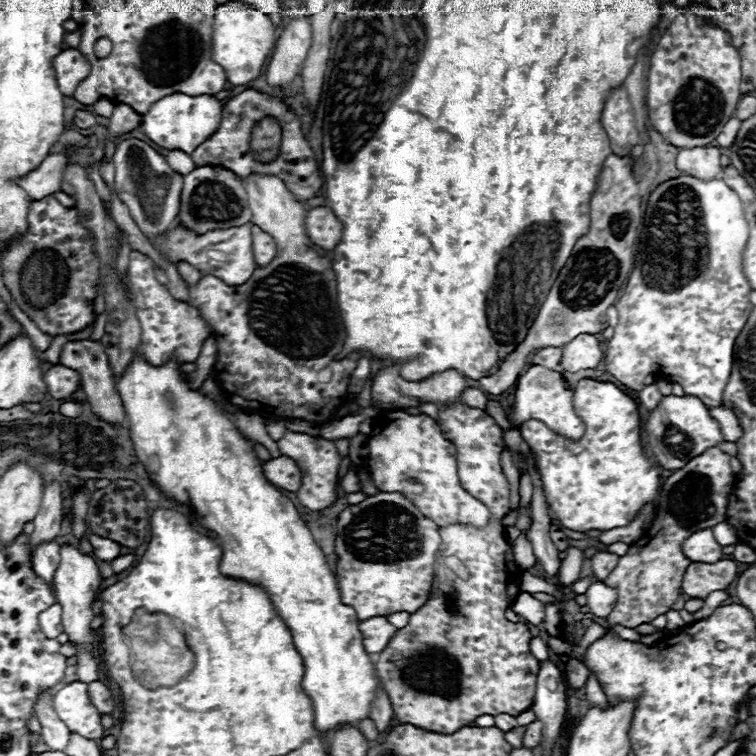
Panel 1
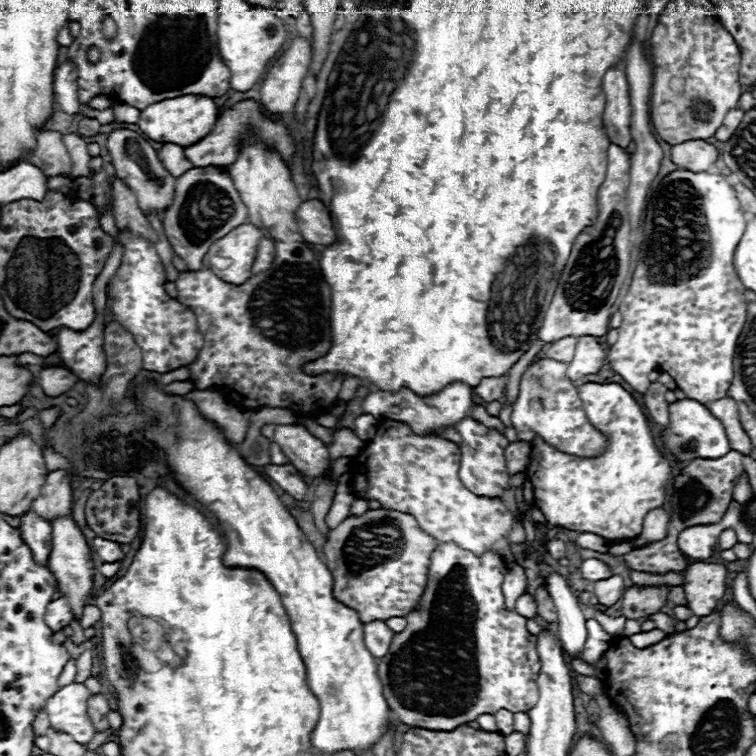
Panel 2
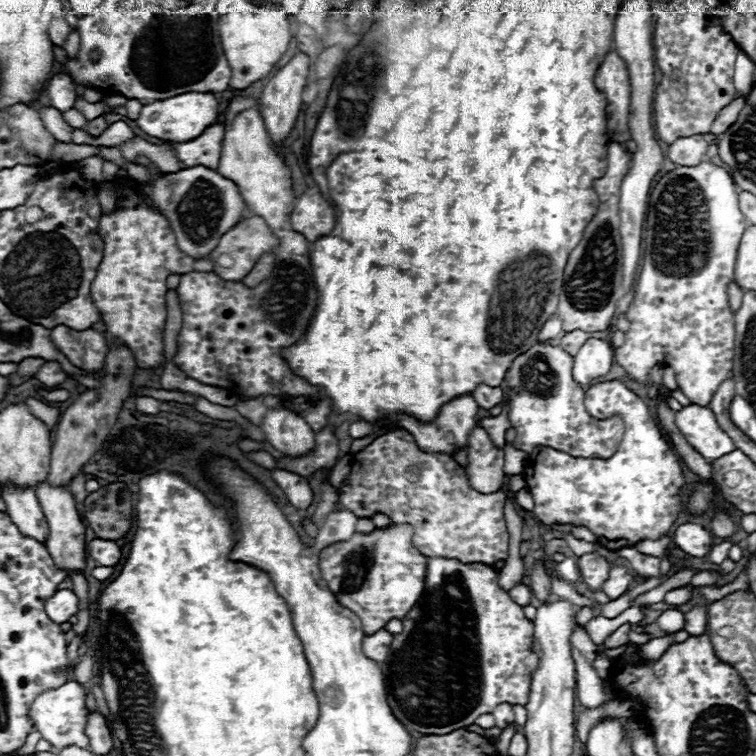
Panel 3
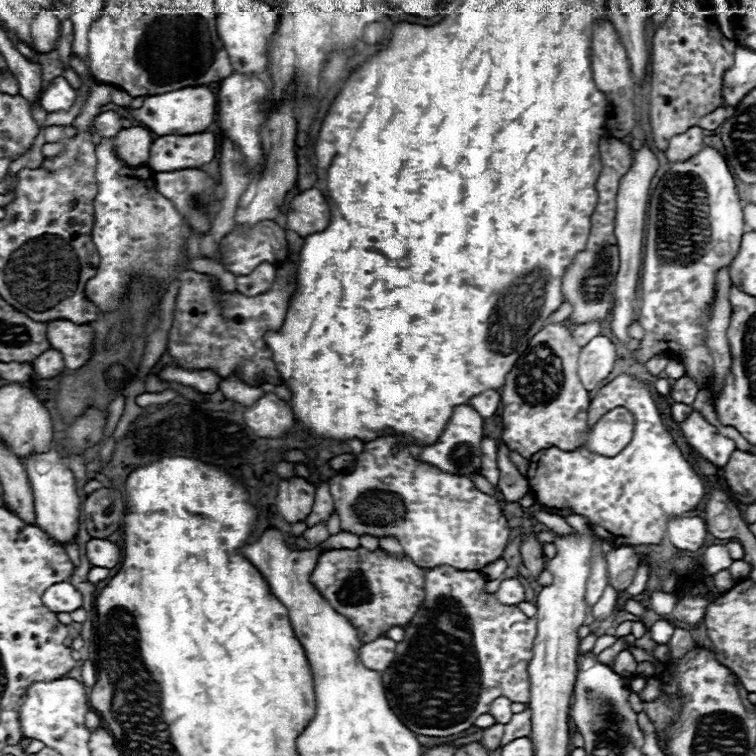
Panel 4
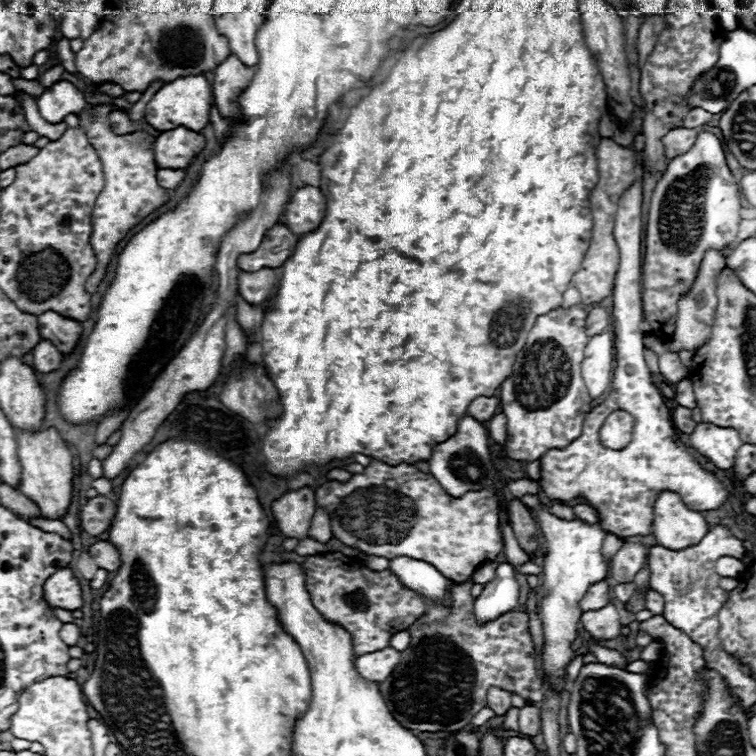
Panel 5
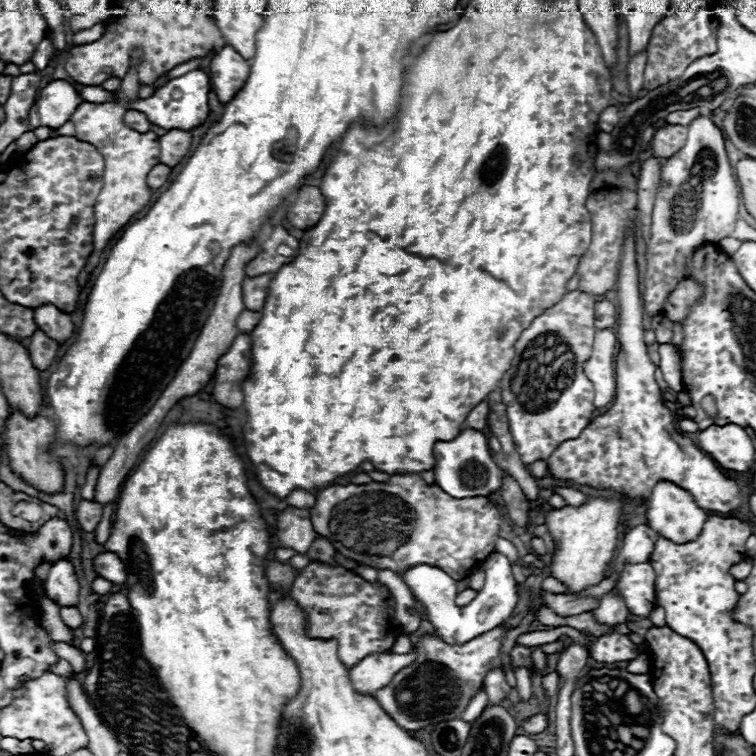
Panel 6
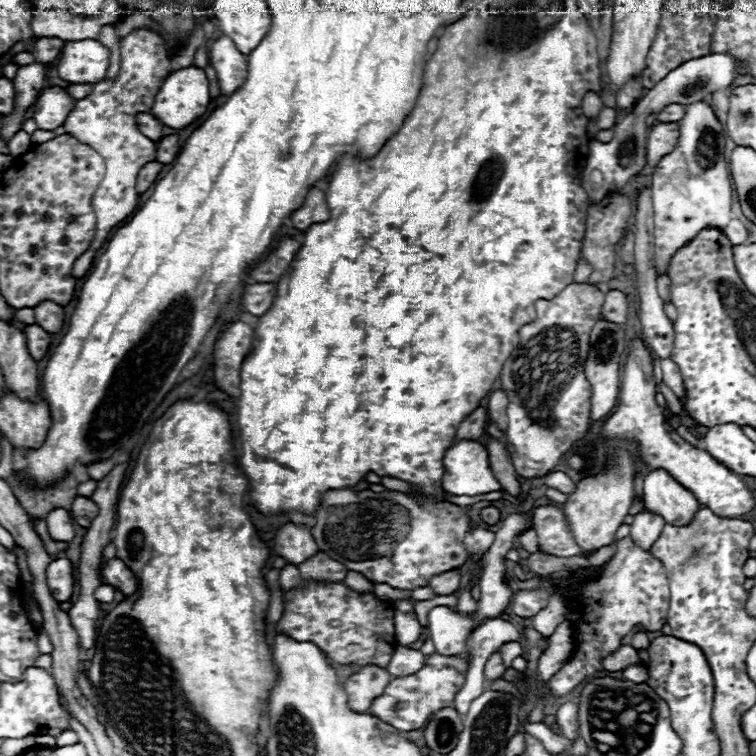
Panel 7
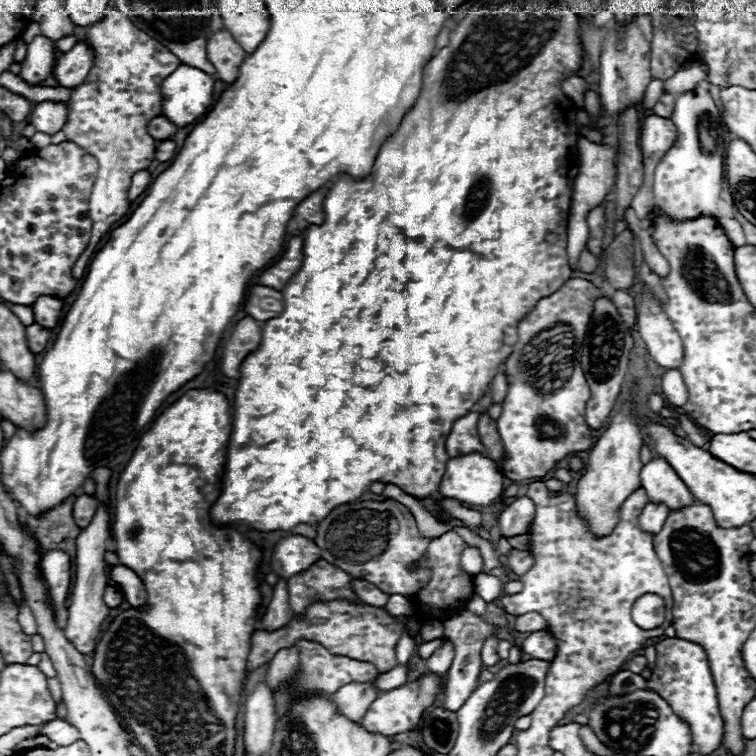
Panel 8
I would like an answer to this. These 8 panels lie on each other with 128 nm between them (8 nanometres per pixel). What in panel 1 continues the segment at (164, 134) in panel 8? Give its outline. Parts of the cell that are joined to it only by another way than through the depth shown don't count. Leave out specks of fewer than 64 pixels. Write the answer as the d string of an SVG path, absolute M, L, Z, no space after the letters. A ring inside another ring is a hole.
M78 110L76 116L74 116L74 126L78 128L92 128L96 124L96 116L90 114L90 112L84 112L84 110Z

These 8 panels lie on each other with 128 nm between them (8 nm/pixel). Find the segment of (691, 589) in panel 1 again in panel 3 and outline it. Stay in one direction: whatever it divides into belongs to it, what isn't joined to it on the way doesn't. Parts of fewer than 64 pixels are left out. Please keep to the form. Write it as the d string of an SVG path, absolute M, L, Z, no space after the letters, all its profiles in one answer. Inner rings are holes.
M696 606L694 610L690 610L688 616L686 616L684 630L686 630L690 636L704 634L704 632L706 632L706 608Z

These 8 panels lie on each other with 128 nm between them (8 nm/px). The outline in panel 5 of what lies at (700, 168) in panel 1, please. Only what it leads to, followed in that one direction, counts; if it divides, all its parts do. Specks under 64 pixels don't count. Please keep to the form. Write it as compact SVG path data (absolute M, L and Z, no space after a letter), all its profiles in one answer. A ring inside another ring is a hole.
M672 128L664 138L664 154L666 158L674 158L686 150L690 150L690 146L694 144L696 136L698 136L700 128Z

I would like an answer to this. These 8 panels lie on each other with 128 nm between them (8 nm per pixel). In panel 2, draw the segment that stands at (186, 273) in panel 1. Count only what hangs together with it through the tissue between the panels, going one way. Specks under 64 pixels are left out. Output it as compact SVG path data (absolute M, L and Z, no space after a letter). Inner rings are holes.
M190 168L176 178L174 202L162 212L164 234L170 240L174 252L190 266L190 270L200 270L204 266L204 256L212 242L226 236L240 224L248 220L248 210L228 176L226 168Z

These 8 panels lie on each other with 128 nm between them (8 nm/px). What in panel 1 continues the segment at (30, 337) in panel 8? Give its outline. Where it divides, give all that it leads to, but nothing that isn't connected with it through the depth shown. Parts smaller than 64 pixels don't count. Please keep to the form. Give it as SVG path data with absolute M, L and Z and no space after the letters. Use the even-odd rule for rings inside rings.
M52 366L44 374L46 390L52 398L68 398L72 392L80 388L80 376L76 370L70 370L66 366Z

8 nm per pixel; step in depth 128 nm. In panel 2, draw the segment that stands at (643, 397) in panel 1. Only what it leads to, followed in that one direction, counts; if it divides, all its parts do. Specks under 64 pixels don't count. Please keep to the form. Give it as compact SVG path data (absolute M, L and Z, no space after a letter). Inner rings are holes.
M652 382L650 388L644 392L644 406L650 414L650 418L660 424L662 428L666 428L670 424L670 412L668 412L668 402L664 400L666 394L666 386L660 382Z

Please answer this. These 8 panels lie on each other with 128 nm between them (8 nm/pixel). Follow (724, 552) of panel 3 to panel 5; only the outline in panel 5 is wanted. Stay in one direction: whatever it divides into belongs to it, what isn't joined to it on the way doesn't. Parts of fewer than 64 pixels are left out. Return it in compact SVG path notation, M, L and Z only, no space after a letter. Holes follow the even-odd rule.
M724 556L722 560L718 560L716 564L716 572L720 576L728 576L728 578L740 578L746 572L746 566L742 564L742 560L732 558L732 556Z

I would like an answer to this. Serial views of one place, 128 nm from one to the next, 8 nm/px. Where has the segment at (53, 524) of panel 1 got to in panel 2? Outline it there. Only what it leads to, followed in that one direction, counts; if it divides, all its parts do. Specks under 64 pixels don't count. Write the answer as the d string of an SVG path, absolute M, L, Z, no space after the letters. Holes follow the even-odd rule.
M54 470L48 474L32 508L46 520L66 514L72 508L72 472Z

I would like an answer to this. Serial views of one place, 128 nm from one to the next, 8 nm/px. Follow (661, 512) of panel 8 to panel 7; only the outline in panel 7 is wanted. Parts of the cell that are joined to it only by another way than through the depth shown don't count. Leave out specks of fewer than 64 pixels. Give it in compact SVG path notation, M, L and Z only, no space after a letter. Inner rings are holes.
M644 510L634 516L634 522L630 524L630 536L634 538L634 542L638 542L638 546L648 550L658 540L664 524L666 522L662 516Z

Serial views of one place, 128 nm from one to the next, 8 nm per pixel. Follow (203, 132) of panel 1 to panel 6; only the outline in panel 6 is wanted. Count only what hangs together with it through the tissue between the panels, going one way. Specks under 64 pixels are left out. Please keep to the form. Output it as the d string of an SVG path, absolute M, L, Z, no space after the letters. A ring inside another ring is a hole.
M192 70L184 76L178 76L178 78L172 78L166 86L158 88L154 96L150 98L144 98L144 100L138 100L138 104L134 104L132 108L134 110L140 110L146 114L146 118L160 126L160 128L186 128L186 130L192 130L196 126L200 126L206 118L208 118L208 92L210 92L210 78L206 76L206 72L202 70ZM84 86L80 90L80 96L84 102L106 102L112 98L112 94L102 86Z

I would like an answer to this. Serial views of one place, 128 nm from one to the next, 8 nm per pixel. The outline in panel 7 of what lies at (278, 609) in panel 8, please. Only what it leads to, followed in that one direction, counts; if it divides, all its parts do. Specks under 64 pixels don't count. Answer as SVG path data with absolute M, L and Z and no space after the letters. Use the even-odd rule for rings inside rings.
M288 564L288 566L284 566L284 568L280 570L280 588L282 588L284 594L286 594L288 590L292 590L292 588L298 584L298 580L300 580L300 572L298 572L296 566Z

